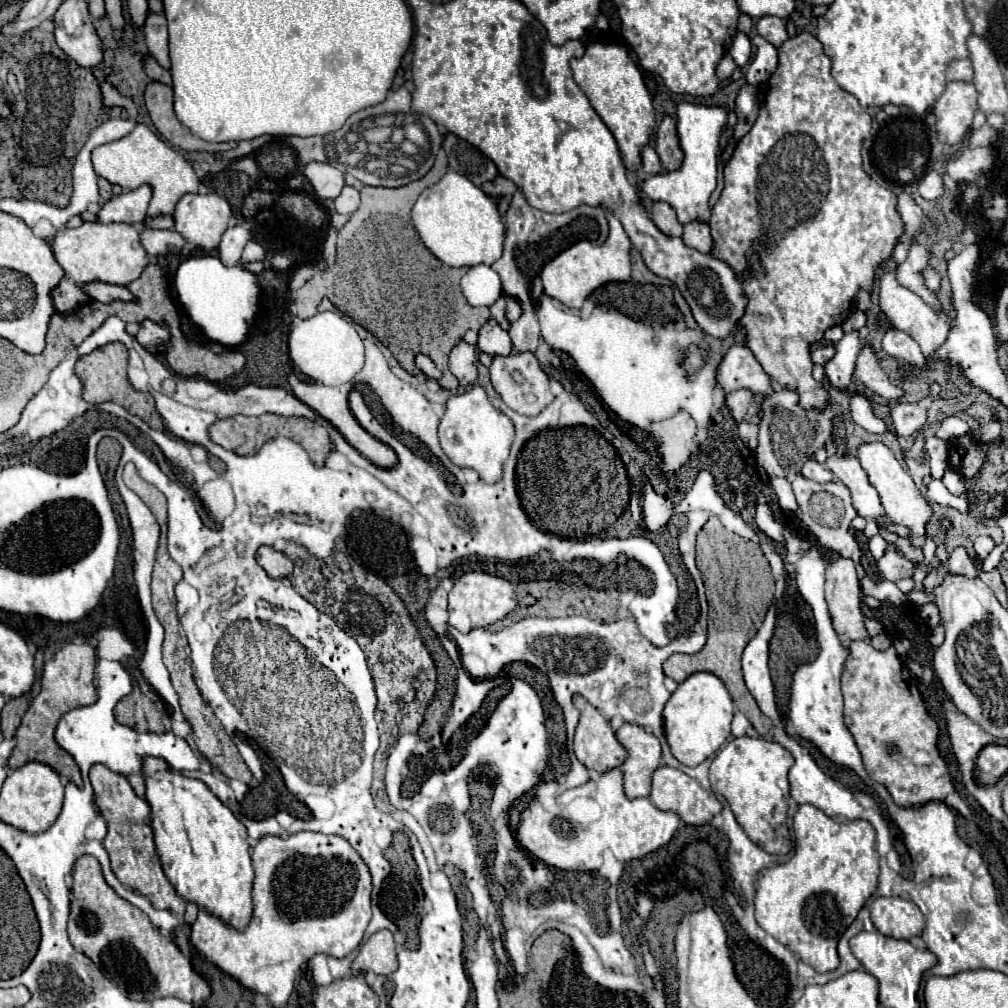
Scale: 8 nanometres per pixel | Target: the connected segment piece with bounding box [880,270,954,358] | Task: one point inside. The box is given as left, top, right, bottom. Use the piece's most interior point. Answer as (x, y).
(907, 312)

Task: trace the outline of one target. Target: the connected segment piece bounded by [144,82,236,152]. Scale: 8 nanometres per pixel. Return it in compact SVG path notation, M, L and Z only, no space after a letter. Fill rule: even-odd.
M150 82L146 86L146 108L158 132L176 148L182 150L198 150L198 152L224 152L236 148L236 142L206 142L190 132L174 114L172 108L172 88L160 82Z

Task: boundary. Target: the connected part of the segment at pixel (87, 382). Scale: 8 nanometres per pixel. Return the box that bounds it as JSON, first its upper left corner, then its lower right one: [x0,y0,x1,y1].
[76,342,164,430]

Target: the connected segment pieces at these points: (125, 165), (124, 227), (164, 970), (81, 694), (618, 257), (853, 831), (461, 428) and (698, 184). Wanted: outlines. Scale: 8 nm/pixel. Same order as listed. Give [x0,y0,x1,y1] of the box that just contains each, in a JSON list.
[[92,124,198,216],[50,222,150,312],[68,854,210,1002],[8,642,98,786],[540,212,632,308],[756,804,878,972],[438,386,516,484],[638,102,728,224]]

